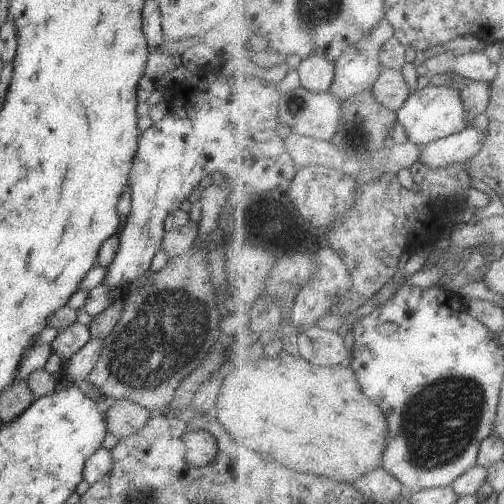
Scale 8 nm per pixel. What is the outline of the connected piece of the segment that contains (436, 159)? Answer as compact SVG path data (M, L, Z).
M469 126L455 135L423 145L421 160L425 165L437 169L451 167L453 164L467 164L485 147L489 130L481 132Z

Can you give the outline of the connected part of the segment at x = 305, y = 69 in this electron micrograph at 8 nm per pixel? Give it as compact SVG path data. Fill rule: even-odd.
M314 55L303 59L298 71L302 86L315 93L330 93L337 77L337 62L327 56Z

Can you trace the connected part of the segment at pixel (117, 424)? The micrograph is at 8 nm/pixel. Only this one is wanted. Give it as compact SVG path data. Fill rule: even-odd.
M124 399L112 401L104 413L107 432L118 440L139 431L151 416L147 408Z

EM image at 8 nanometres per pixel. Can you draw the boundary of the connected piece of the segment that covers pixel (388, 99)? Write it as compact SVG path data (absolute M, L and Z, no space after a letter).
M386 66L372 89L384 106L395 111L402 109L413 93L402 71Z

